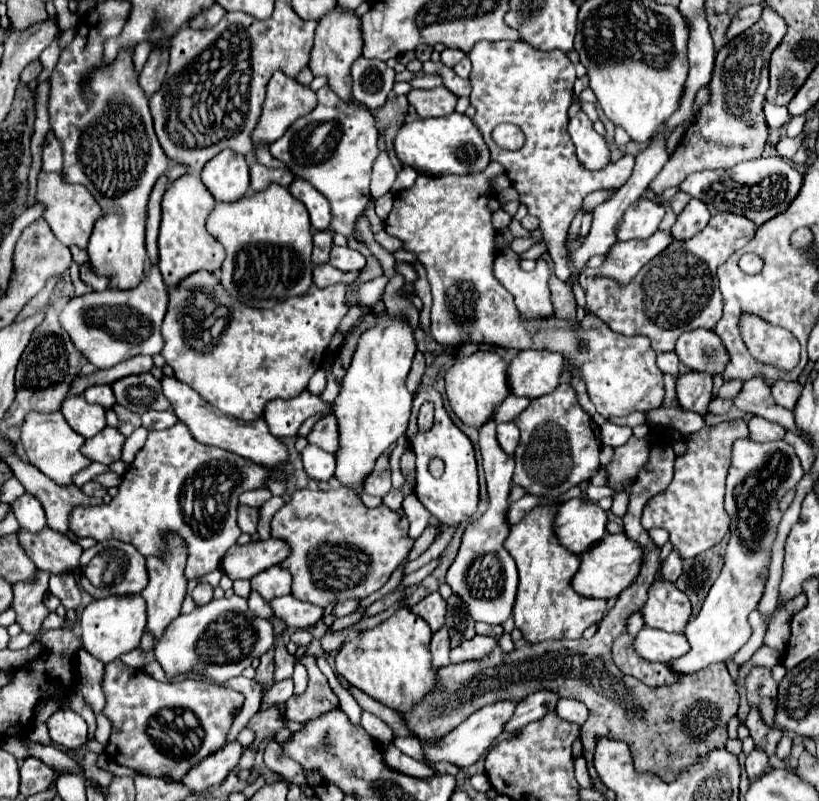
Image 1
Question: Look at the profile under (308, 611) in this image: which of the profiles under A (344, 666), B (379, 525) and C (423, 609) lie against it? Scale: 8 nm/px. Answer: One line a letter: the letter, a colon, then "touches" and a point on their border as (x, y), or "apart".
A: apart
B: touches (307, 601)
C: apart

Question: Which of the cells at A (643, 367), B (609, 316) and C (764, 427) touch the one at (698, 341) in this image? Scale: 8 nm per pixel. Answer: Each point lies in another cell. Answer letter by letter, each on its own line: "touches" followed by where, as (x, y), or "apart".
A: apart
B: touches (689, 331)
C: apart

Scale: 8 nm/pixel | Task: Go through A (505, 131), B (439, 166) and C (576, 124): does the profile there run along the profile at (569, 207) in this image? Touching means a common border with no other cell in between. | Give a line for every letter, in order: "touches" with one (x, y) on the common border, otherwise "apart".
A: touches (503, 147)
B: touches (483, 138)
C: touches (576, 154)

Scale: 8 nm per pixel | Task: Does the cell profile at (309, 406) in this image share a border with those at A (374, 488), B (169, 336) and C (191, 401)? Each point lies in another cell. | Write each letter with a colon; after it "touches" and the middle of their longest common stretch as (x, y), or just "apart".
A: apart
B: touches (281, 398)
C: touches (269, 429)

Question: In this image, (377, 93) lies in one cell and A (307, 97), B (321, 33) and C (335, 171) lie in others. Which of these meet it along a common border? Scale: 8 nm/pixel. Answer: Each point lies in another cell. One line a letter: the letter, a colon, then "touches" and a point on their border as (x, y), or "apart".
A: apart
B: touches (350, 76)
C: touches (363, 105)

